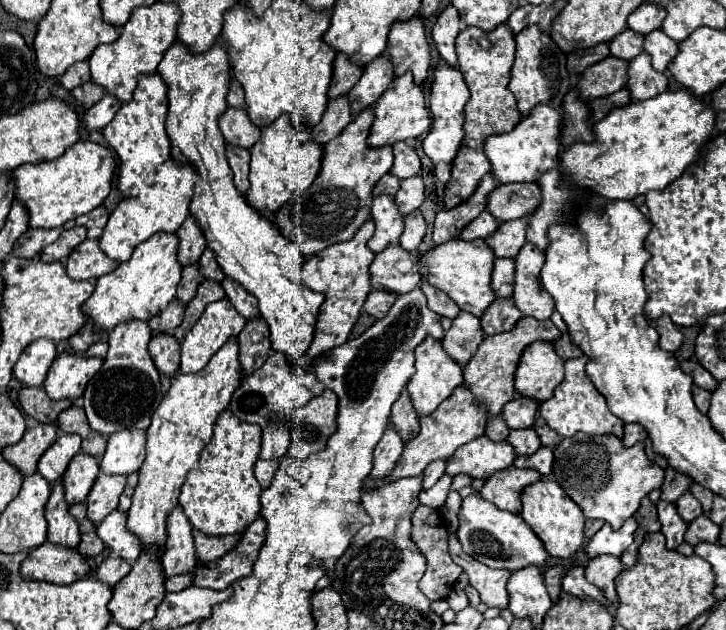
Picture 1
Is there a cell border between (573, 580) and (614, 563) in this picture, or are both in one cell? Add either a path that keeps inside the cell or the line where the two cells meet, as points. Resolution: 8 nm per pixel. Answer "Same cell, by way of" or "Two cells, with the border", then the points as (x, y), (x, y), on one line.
Two cells, with the border (585, 567), (586, 581), (593, 583), (598, 589), (601, 589), (605, 600), (610, 602), (612, 606)

